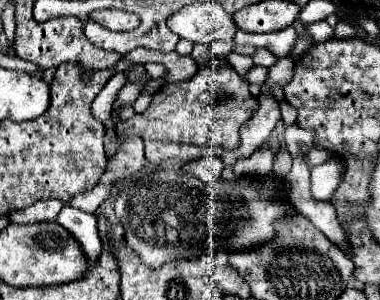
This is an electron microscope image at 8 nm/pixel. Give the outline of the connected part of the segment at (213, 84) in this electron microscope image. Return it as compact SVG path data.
M207 67L187 81L163 85L143 115L115 127L121 139L141 135L145 141L175 141L175 143L219 145L223 149L237 149L239 127L257 111L259 101L249 93L249 83L241 79L231 67Z

